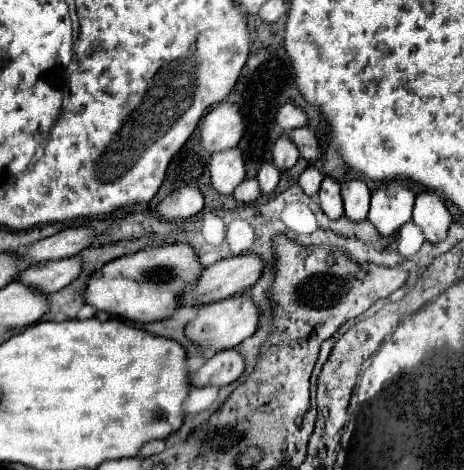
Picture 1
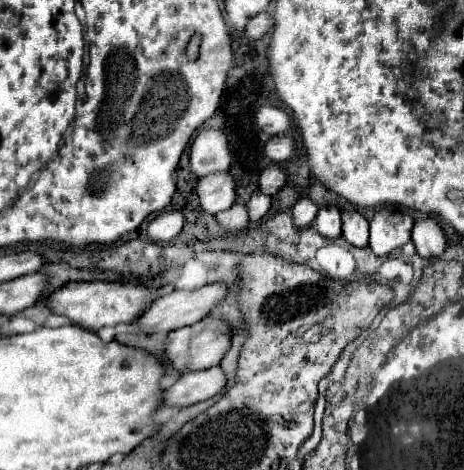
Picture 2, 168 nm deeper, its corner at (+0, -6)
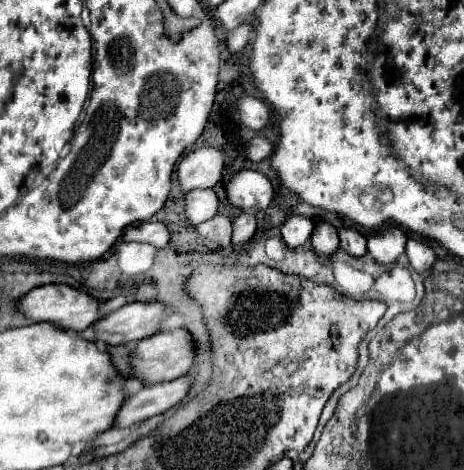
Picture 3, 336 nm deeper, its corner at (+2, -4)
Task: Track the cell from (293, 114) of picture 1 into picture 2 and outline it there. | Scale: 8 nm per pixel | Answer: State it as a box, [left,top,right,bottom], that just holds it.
[256,106,292,136]

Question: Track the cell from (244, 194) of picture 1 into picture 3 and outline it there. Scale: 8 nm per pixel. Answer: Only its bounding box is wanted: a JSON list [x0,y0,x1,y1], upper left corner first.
[196,214,232,250]

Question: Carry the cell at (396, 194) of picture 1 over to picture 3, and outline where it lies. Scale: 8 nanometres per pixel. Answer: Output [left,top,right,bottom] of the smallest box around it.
[368,226,406,264]

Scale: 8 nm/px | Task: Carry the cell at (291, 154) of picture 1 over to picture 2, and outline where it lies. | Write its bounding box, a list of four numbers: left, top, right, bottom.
[258,164,286,194]

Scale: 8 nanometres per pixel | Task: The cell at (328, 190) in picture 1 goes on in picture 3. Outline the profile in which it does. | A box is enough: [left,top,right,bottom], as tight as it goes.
[312,222,338,260]

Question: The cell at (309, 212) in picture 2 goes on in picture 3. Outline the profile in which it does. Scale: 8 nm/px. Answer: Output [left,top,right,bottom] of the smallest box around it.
[280,216,314,250]

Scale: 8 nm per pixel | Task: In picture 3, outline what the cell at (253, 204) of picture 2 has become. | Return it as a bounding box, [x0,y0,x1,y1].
[232,212,256,246]

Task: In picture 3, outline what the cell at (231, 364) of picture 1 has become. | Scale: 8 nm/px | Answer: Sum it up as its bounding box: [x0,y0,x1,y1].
[112,376,192,428]

